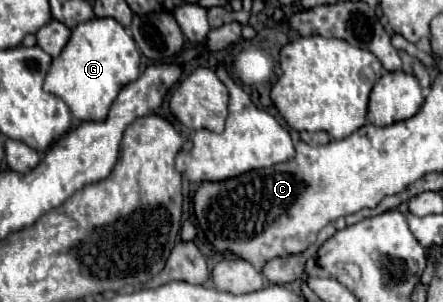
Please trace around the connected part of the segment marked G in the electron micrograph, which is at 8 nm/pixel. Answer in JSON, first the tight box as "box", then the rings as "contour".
{"box":[43,17,139,121],"contour":[[[95,17],[71,29],[69,43],[53,59],[43,87],[61,97],[79,121],[103,121],[117,93],[139,77],[139,61],[137,45],[125,27],[111,17]]]}

